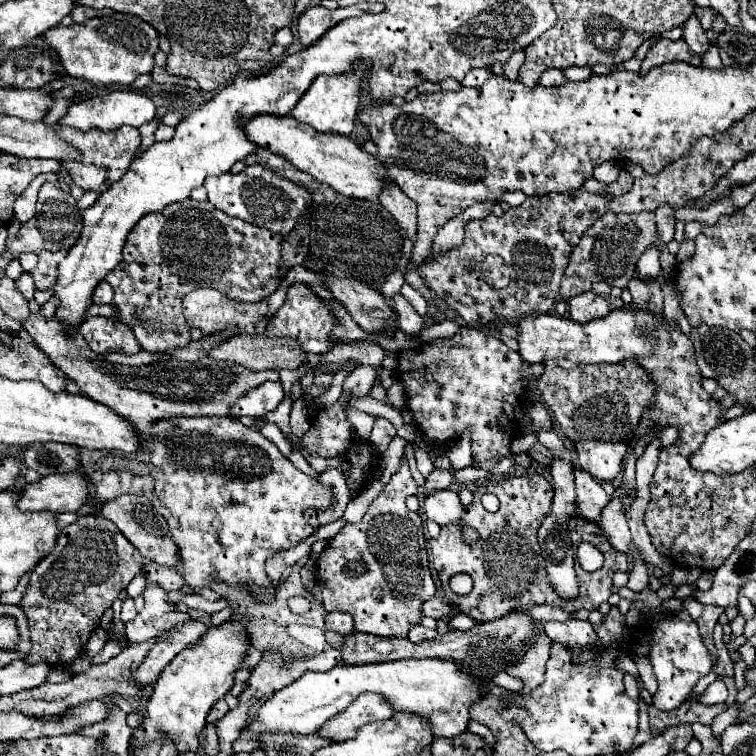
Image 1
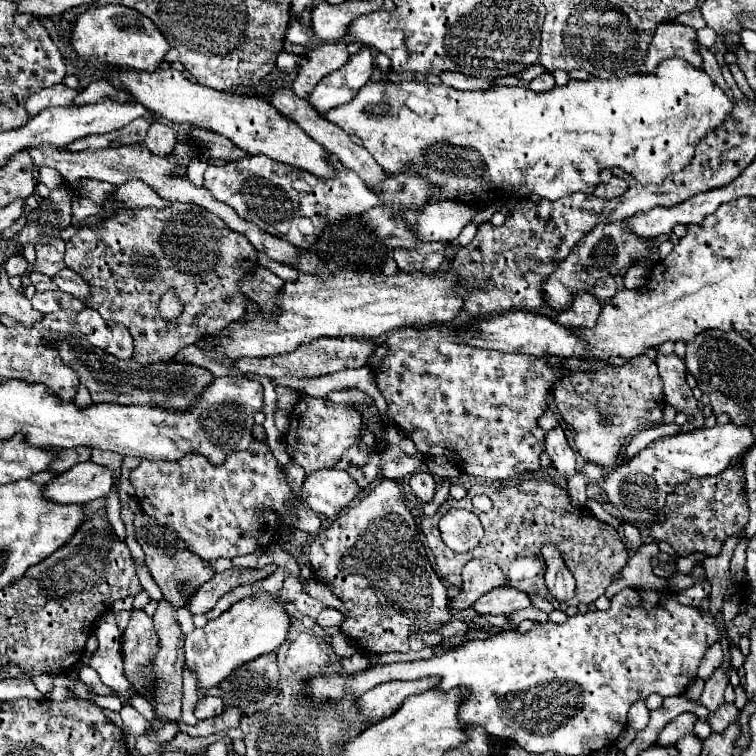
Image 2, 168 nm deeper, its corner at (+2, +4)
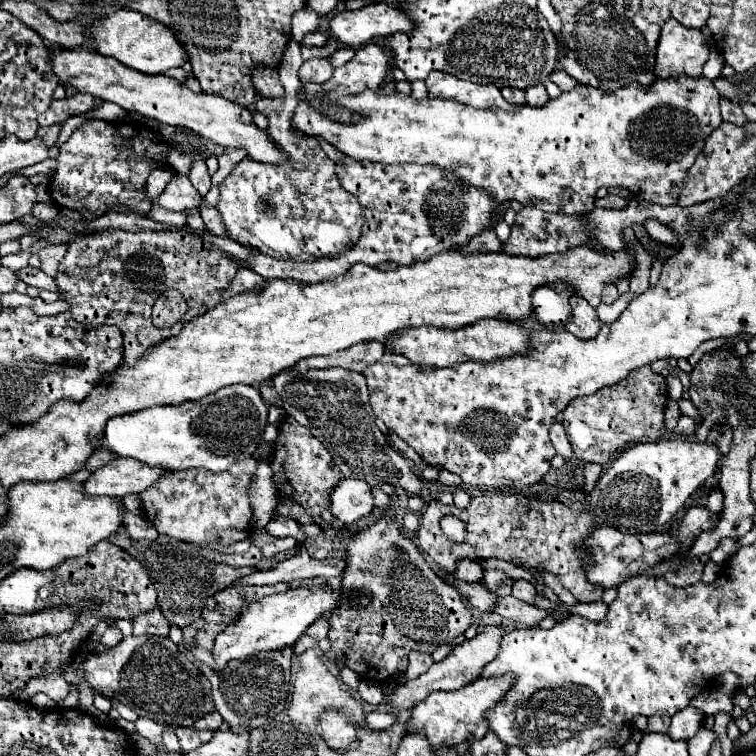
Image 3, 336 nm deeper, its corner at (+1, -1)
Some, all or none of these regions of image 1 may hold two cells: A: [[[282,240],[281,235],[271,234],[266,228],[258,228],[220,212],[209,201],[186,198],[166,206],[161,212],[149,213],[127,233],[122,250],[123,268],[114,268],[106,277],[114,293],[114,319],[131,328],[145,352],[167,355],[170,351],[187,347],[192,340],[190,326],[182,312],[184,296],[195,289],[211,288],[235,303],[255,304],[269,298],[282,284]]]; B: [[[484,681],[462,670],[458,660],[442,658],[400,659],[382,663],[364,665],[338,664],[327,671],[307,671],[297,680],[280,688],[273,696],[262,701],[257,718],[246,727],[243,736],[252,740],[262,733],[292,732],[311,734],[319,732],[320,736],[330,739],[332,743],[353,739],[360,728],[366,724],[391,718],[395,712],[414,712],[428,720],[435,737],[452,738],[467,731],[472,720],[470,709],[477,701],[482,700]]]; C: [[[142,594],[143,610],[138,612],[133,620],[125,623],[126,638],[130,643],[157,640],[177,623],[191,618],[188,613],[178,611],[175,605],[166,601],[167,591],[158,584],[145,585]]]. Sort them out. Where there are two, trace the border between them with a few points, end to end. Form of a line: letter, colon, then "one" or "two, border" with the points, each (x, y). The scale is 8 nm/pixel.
A: one
B: two, border (395, 711), (384, 696), (374, 692), (363, 692), (317, 730)
C: one

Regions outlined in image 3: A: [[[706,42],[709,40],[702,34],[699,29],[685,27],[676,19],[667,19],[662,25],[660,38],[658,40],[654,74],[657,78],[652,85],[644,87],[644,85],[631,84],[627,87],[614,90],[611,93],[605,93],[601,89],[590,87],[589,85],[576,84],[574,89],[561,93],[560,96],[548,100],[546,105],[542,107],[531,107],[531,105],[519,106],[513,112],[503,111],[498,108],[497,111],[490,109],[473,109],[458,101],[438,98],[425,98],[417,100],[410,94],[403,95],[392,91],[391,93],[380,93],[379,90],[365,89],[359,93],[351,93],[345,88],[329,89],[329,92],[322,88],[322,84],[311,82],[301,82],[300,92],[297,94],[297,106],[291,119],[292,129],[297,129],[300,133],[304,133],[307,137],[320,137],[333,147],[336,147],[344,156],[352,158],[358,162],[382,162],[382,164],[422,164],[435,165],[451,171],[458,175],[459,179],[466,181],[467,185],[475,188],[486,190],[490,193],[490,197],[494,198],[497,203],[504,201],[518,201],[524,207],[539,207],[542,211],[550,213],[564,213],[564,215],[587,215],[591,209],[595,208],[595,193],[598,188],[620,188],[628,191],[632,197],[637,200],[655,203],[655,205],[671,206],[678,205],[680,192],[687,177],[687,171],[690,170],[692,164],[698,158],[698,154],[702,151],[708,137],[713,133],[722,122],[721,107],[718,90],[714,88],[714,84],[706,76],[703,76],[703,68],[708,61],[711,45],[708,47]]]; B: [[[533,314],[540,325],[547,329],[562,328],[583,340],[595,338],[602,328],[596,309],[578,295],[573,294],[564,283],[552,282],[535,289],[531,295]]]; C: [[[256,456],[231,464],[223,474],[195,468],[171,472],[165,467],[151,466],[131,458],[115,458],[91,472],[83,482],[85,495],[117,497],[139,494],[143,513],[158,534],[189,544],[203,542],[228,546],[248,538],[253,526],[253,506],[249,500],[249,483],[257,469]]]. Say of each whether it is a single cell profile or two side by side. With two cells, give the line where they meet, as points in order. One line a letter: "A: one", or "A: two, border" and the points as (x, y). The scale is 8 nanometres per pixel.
A: two, border (702, 76), (679, 76), (657, 77)
B: two, border (573, 294), (568, 299), (570, 318), (562, 327)
C: two, border (169, 472), (154, 484), (139, 494)

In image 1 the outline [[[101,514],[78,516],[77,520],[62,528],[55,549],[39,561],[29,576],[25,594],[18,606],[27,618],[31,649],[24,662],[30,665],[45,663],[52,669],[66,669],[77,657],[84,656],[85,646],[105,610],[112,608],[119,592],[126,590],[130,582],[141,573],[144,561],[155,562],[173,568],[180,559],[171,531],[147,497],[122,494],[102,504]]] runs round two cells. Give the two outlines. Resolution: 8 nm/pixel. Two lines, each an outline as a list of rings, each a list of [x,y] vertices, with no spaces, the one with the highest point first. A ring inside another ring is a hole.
[[[122,494],[114,500],[104,502],[102,506],[102,516],[117,526],[121,534],[139,550],[146,561],[155,562],[166,568],[173,568],[177,564],[180,559],[179,548],[175,545],[166,521],[147,497]]]
[[[101,514],[78,516],[77,520],[62,528],[55,549],[39,561],[29,576],[25,594],[18,606],[27,618],[31,649],[24,662],[30,665],[45,663],[52,669],[66,669],[77,657],[84,656],[85,646],[105,610],[112,608],[119,592],[126,590],[130,582],[141,573],[144,557],[139,550],[121,534],[117,526]]]

